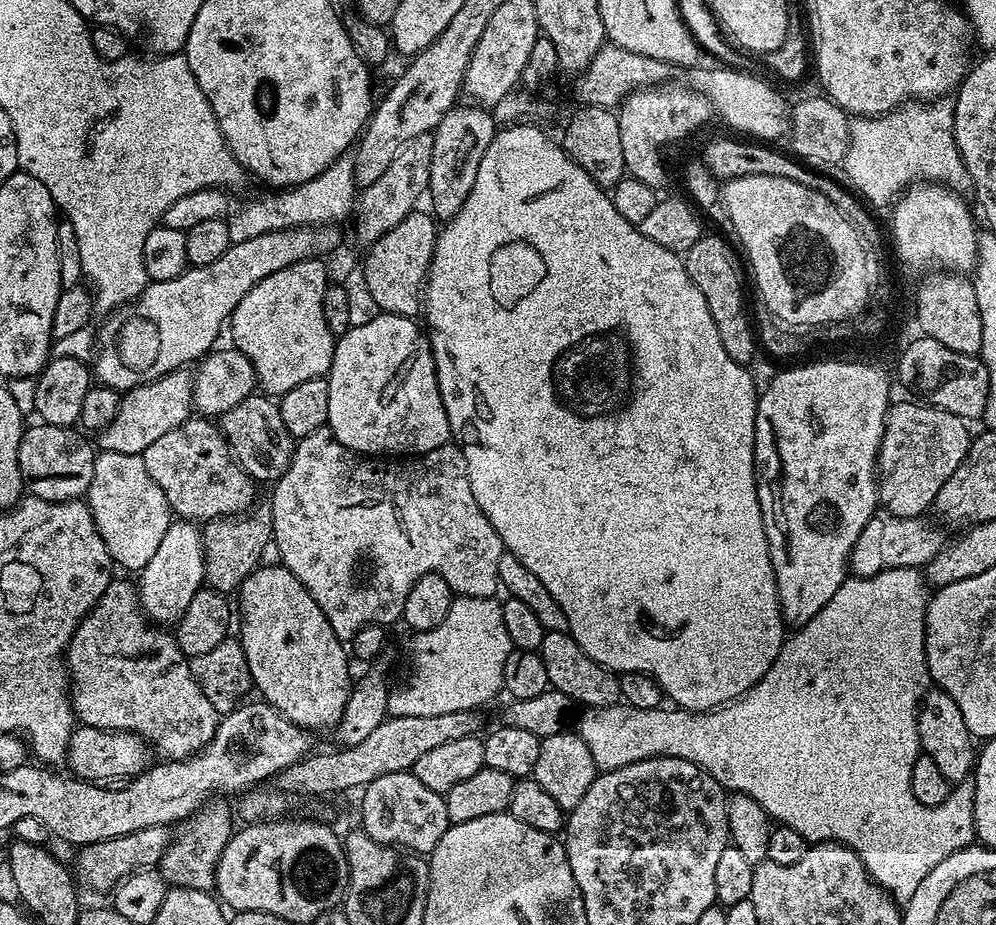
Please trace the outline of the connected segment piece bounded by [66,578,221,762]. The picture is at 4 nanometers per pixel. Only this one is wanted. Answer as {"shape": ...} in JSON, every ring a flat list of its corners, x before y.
{"shape":[[114,578,98,598,84,621,76,627,68,643,66,663,70,673,70,699,75,719,90,728,108,728,112,732,132,732,157,752,161,761,184,760,200,753,211,742,220,724,221,713,210,706,206,694,194,682,188,660,176,644,171,631,149,621,140,606,135,583]]}

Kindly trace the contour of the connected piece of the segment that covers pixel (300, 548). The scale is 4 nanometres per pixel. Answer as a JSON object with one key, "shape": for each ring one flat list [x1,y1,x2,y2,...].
{"shape":[[328,427,314,430,314,434,306,434,296,445,292,454,292,461,282,474,280,480,275,481,270,497,272,505,272,539,280,551,279,563,306,586,310,598,318,602,318,610,326,614,326,622,330,622,330,630,339,640,351,642,354,634,362,630,362,626,371,624,382,624,391,626,395,620,399,621,404,614,406,598,410,598,410,590,414,590,414,582,422,578,424,574,438,574,446,578,446,582,452,587,453,593,459,596,473,596,474,598,495,597,500,588,498,578,498,562,504,557,504,544,498,538,494,526,482,514,478,502,474,502,474,490,470,490,470,474,468,473,468,463,462,454,462,450,455,443,449,442,438,446,438,450,423,452,420,456,411,458,373,458,350,450,334,438,334,434]]}

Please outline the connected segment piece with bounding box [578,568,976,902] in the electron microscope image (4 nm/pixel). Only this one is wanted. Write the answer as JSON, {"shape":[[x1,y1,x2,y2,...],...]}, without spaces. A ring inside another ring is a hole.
{"shape":[[895,568,873,576,845,579,838,594,834,594,834,598,830,598,830,602,826,602,826,606,822,606,822,610,818,610,818,614,814,614,814,618,810,618,810,622,795,629,785,639,778,658,774,658,770,670,766,670,766,674,762,674,759,682,750,686,750,690,746,694,742,694,739,700,732,700,725,707,711,708,709,712,687,712,685,708,675,706,668,706,668,709,666,709,667,707,635,708,621,702,614,706,585,711,583,713,585,716,580,720,578,734,582,738,582,742,586,742,586,746,590,750,590,758,594,758,600,772,630,766,634,762,649,760,655,756,669,756,670,758,682,758,686,762,694,762,694,766,706,770,706,774,719,780,722,787,729,793,748,795,758,802,759,806,762,806,762,810,768,813,777,825,785,824,790,826,790,830,798,830,798,834,802,834,802,838,806,838,810,842,817,840,844,844,847,848,854,849,860,861,866,866,873,882,880,885,893,900,907,902,914,894,914,890,918,890,922,878,926,878,926,874,930,874,930,870,934,870,934,866,938,866,938,862,950,858,950,854,969,847,976,840,975,827,960,828,960,820,964,820,964,816,960,816,960,812,964,812,964,808,960,808,960,804,942,802,942,806,933,808,922,806,918,802,918,798,914,798,914,794,908,791,907,779,901,778,906,768,904,747,908,744,908,732,910,736,908,664,923,665,925,663,922,643,920,580,922,584,921,573,915,568],[864,732,868,732,868,752,866,749,860,748,860,739,863,738]]}

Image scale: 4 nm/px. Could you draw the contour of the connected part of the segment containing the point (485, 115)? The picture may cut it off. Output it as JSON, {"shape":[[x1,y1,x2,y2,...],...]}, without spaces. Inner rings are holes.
{"shape":[[460,102,450,109,438,122,433,136,433,153,430,161,430,178,427,195,432,196,430,212,437,221,451,220,458,210,462,210,462,202,474,190,474,178,478,178,478,166,482,166,482,158,496,137,498,123,491,116,487,107,475,102]]}

